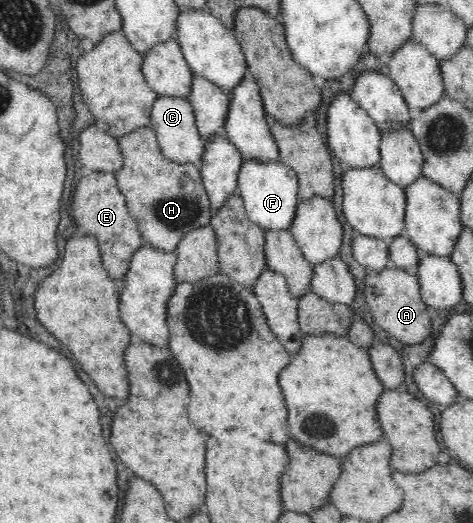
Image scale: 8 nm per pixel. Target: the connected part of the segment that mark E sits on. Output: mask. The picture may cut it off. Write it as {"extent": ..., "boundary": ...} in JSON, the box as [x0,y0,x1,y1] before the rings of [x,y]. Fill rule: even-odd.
{"extent":[69,171,145,279],"boundary":[[[94,171],[80,179],[73,194],[73,203],[69,207],[71,219],[76,226],[82,225],[90,235],[97,238],[101,261],[108,275],[113,279],[123,279],[129,272],[129,261],[133,253],[145,242],[139,233],[136,219],[130,214],[125,197],[119,190],[115,175],[108,171]]]}

